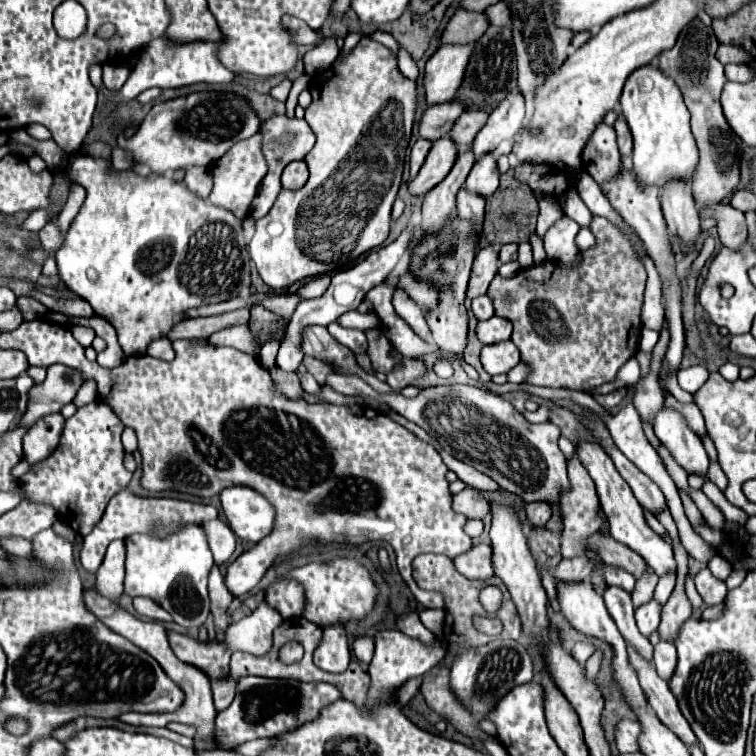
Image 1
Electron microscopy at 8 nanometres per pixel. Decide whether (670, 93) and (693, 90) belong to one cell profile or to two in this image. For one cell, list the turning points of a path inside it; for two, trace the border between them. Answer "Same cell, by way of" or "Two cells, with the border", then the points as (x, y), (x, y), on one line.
Two cells, with the border (656, 62), (666, 76), (674, 79), (678, 88), (682, 91), (684, 102), (688, 107), (691, 116), (690, 128), (699, 152), (696, 170)

